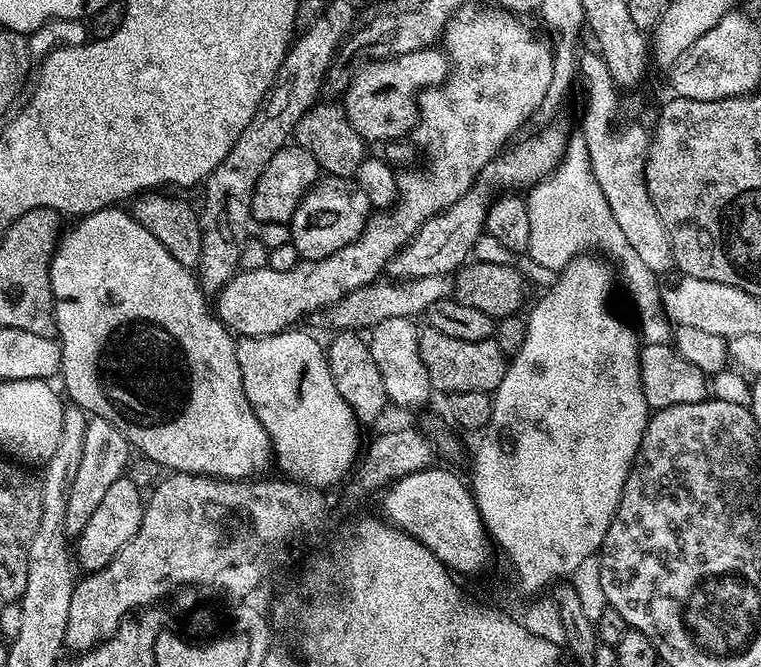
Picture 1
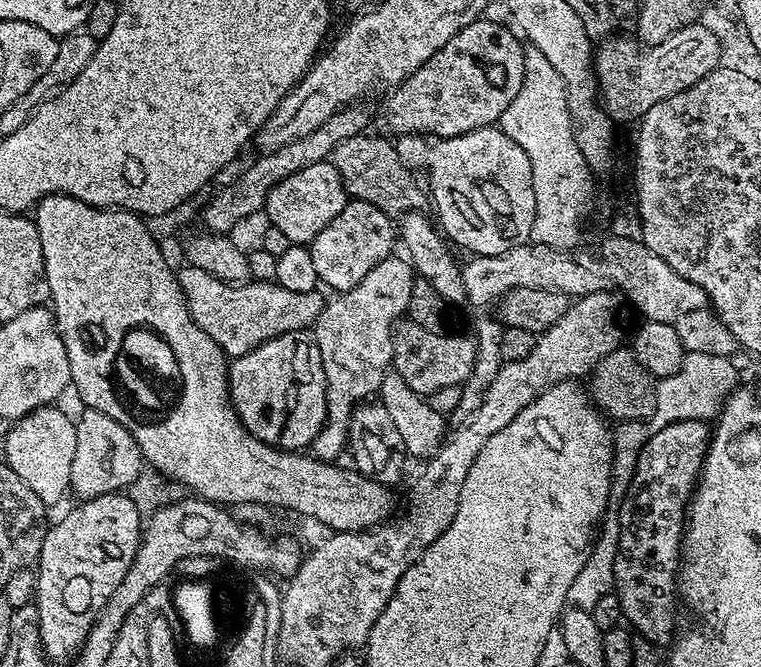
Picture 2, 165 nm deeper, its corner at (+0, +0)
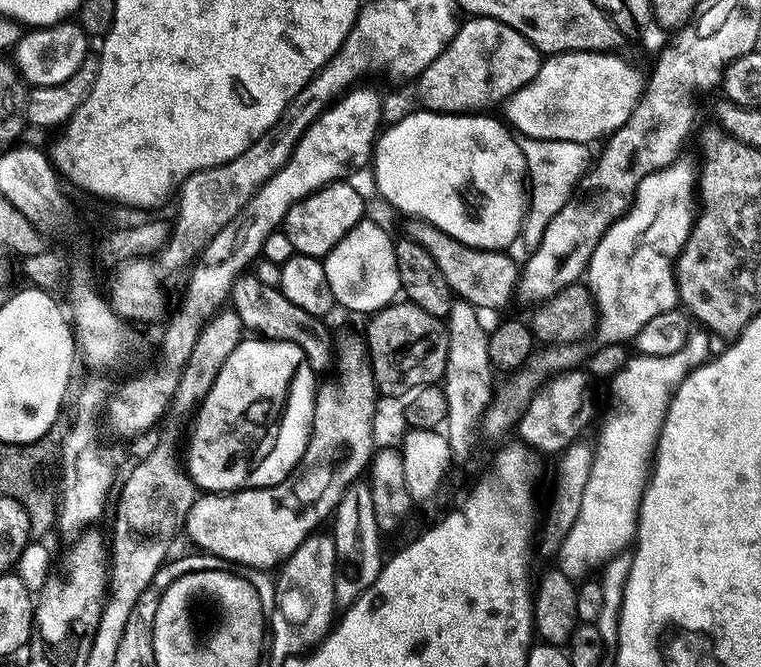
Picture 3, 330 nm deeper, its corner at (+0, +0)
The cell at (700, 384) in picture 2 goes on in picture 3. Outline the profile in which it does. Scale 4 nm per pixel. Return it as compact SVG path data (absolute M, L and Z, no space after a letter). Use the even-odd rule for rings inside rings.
M689 331L682 350L677 350L675 354L669 356L633 355L625 366L611 377L612 396L616 399L616 413L600 428L600 437L597 438L596 444L594 443L590 476L586 478L586 488L582 490L582 510L578 510L578 518L574 518L574 526L570 526L570 534L558 549L558 557L560 556L558 571L566 574L566 578L570 578L573 582L580 582L591 577L635 541L636 523L640 520L640 503L644 491L648 488L648 477L654 463L656 444L660 440L660 431L672 401L672 393L694 369L708 363L710 353L713 351L711 342L713 343L707 331Z

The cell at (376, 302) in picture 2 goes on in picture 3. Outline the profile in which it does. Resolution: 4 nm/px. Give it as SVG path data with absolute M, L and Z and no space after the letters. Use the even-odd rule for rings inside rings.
M363 335L344 336L334 344L334 368L336 380L328 380L316 390L314 422L302 458L294 466L291 476L282 482L265 488L243 488L237 492L206 492L197 495L190 514L184 520L183 531L197 544L201 553L229 560L231 564L248 568L272 568L284 563L302 542L317 531L320 523L333 515L348 487L365 475L371 461L374 445L372 440L372 419L378 415L376 400L378 393L372 365L366 355L366 340Z

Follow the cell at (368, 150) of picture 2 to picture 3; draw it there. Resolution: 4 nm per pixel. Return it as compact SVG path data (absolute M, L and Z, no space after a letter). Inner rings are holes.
M412 218L407 223L407 239L422 246L422 250L426 250L430 258L434 258L438 270L442 270L442 278L446 278L450 290L459 299L470 302L477 310L504 308L509 301L513 301L518 279L518 264L508 257L507 251L491 252L485 248L466 246L458 242L458 238L450 238L450 234L438 230L425 220Z

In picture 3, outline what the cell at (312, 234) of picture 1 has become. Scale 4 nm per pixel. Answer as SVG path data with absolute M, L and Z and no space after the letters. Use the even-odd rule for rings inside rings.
M371 218L359 220L354 230L340 239L338 246L323 257L326 282L330 282L333 301L352 312L375 314L401 295L396 265L396 240Z

